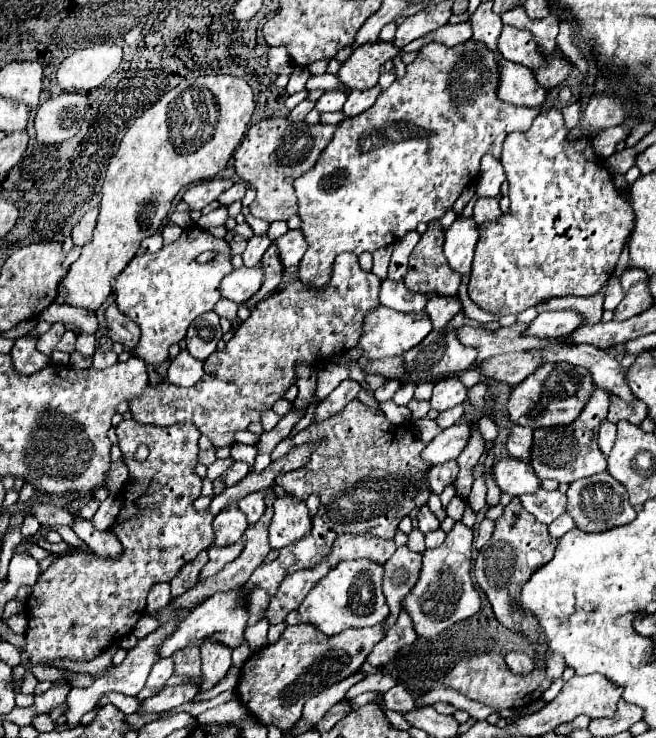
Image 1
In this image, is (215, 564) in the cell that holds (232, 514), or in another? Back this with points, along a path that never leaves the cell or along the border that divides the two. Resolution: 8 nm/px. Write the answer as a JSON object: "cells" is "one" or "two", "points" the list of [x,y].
{"cells":"two","points":[[214,544],[217,547],[231,546],[233,543],[238,543],[242,538],[244,538]]}

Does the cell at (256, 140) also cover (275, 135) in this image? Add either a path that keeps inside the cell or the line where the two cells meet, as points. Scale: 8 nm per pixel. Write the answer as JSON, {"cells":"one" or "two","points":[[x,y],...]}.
{"cells":"one","points":[[266,141]]}

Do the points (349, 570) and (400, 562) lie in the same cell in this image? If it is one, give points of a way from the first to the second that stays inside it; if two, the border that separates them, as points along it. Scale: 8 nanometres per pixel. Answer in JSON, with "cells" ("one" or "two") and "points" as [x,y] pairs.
{"cells":"two","points":[[382,624],[382,622],[389,616],[390,611],[389,606],[386,604],[385,596],[382,592],[382,578],[384,573],[383,565]]}

